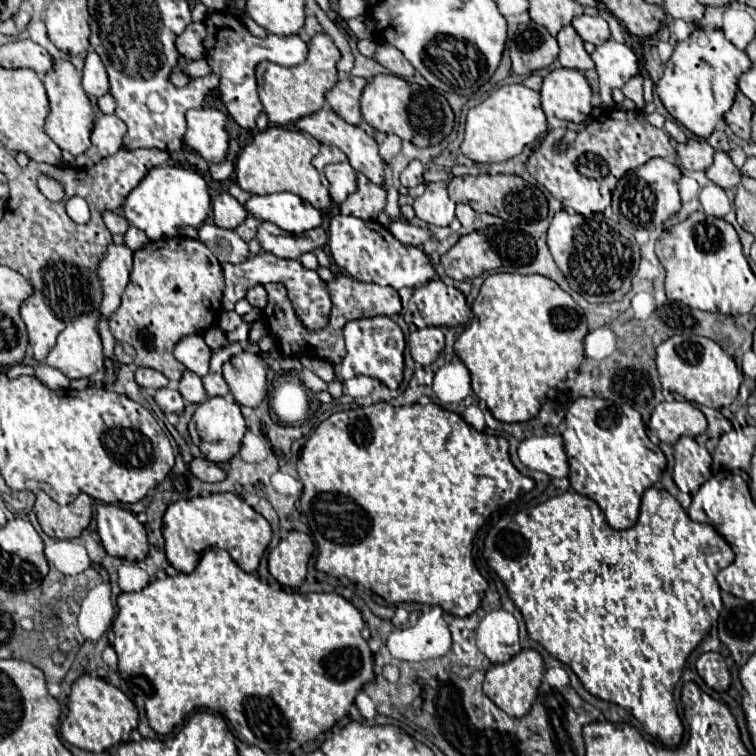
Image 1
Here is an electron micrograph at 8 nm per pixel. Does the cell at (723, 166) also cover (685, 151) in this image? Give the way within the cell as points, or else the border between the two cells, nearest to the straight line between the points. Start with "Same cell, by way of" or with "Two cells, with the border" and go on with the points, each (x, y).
Two cells, with the border (707, 170), (707, 168), (710, 168), (713, 165), (714, 155), (716, 154), (716, 151)

